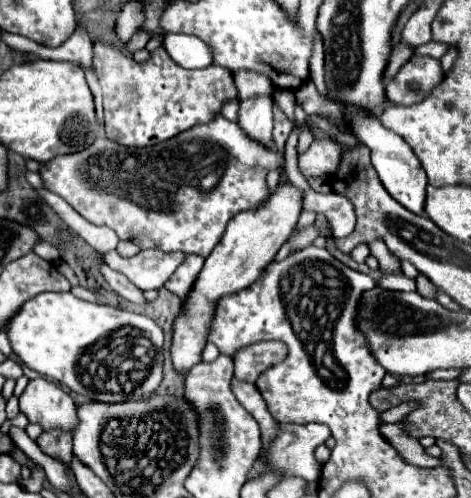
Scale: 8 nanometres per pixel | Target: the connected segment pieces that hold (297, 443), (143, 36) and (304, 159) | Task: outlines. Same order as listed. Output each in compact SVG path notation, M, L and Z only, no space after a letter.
M281 424L281 434L269 448L269 460L281 472L318 482L322 466L315 460L314 451L329 436L331 430L325 424Z
M139 30L139 32L135 32L133 34L133 38L125 44L125 48L127 48L127 52L129 54L133 54L135 50L139 50L139 48L145 48L145 44L149 42L149 34L147 32L143 32L143 30Z
M331 140L313 142L311 148L299 156L299 170L305 178L329 178L341 160L341 148Z

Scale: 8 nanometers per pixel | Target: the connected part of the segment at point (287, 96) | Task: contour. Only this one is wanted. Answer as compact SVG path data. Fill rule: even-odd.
M276 89L272 95L275 104L280 107L284 114L290 119L294 118L295 95L291 90Z

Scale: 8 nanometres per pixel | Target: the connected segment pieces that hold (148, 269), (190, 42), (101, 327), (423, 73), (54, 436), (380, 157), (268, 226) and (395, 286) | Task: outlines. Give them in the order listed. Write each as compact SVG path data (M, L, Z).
M115 250L105 254L105 262L115 272L127 276L141 290L159 290L169 276L181 266L186 255L182 252L141 250L133 258L121 258Z
M167 34L163 46L167 54L173 58L173 62L179 64L181 68L195 70L195 68L207 68L211 64L211 52L207 52L207 44L195 40L195 36Z
M43 292L31 300L27 300L7 320L3 330L9 338L13 352L21 358L21 362L27 368L67 386L69 390L73 390L77 394L87 396L87 388L83 388L83 384L79 384L79 380L75 380L75 360L79 360L79 356L83 356L83 352L91 344L95 344L95 340L109 336L111 332L115 332L123 326L133 326L139 332L143 332L143 338L149 340L149 344L151 344L151 352L155 352L155 364L151 364L151 368L147 368L147 376L143 376L143 384L139 384L139 388L143 388L143 396L149 396L161 382L163 330L147 316L119 310L113 306L85 302L81 298L75 298L71 292L67 292L67 294Z
M413 56L393 80L387 82L387 100L395 106L413 106L423 102L443 82L441 62L431 56Z
M43 432L37 438L37 444L41 448L43 454L61 460L63 464L71 464L73 454L71 454L71 436L67 436L67 432Z
M345 108L343 110L345 116L351 120L353 132L359 136L359 140L371 150L371 164L377 170L385 190L407 210L411 210L413 214L423 216L425 214L425 188L427 188L427 176L425 170L421 166L421 162L417 160L417 156L411 152L411 148L403 142L401 136L393 134L391 130L383 128L383 124L379 122L379 118L363 112L363 110L353 110L353 108Z
M289 184L277 186L277 190L269 196L269 200L265 200L265 204L261 204L255 210L241 212L227 224L223 238L219 240L211 256L205 258L203 270L199 272L195 286L187 296L187 302L183 304L179 316L173 322L171 362L179 374L187 374L195 364L201 362L201 354L209 338L209 328L215 316L217 302L223 296L249 288L259 278L263 268L267 268L273 262L277 250L291 236L299 214L301 214L301 192Z
M383 274L379 286L387 290L415 290L415 282L405 274Z

